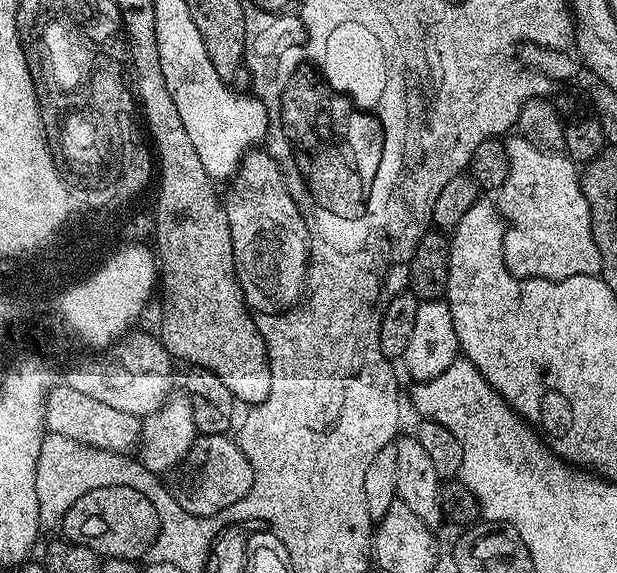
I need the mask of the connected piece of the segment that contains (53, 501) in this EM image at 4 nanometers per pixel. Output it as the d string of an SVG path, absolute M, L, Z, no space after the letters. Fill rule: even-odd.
M48 431L42 441L42 449L38 453L38 465L36 466L36 492L38 493L38 509L40 521L45 528L52 527L63 520L68 511L68 506L78 497L82 497L90 489L106 489L107 487L121 486L122 479L116 476L116 471L124 467L119 454L110 451L99 451L96 447L87 447L84 443L70 441L70 437L62 437L62 433Z

